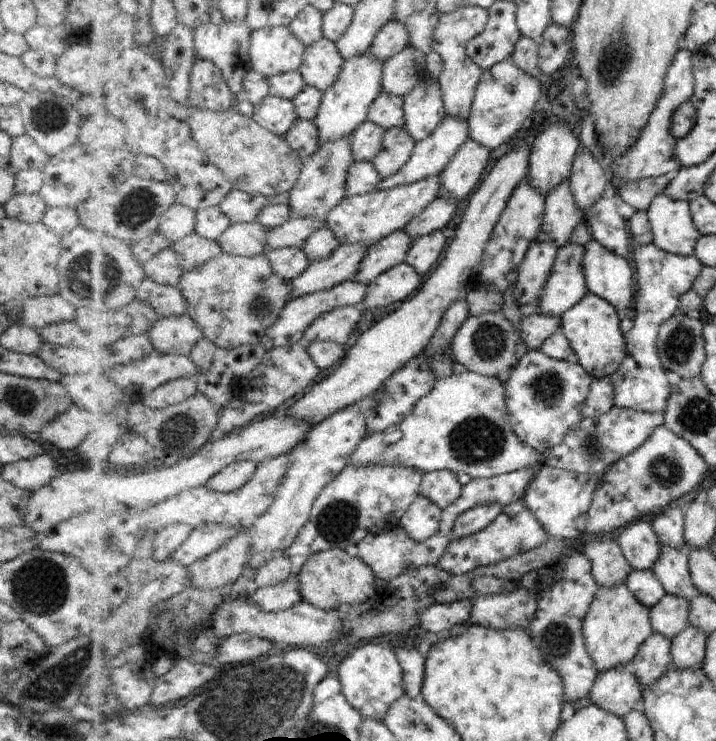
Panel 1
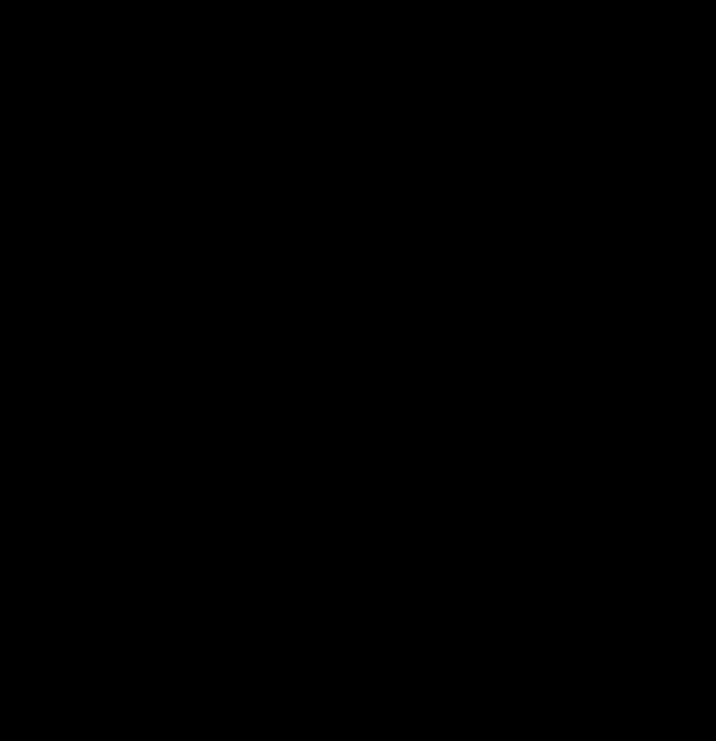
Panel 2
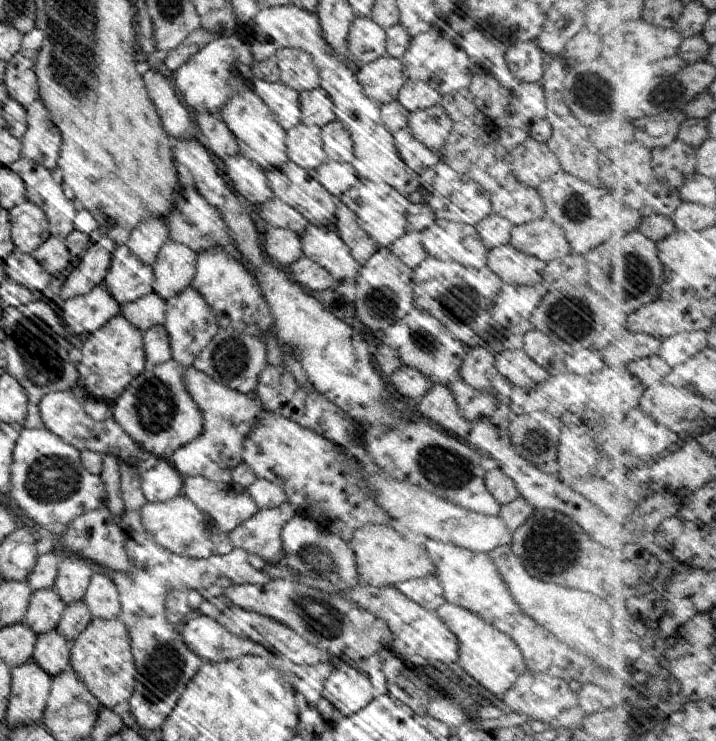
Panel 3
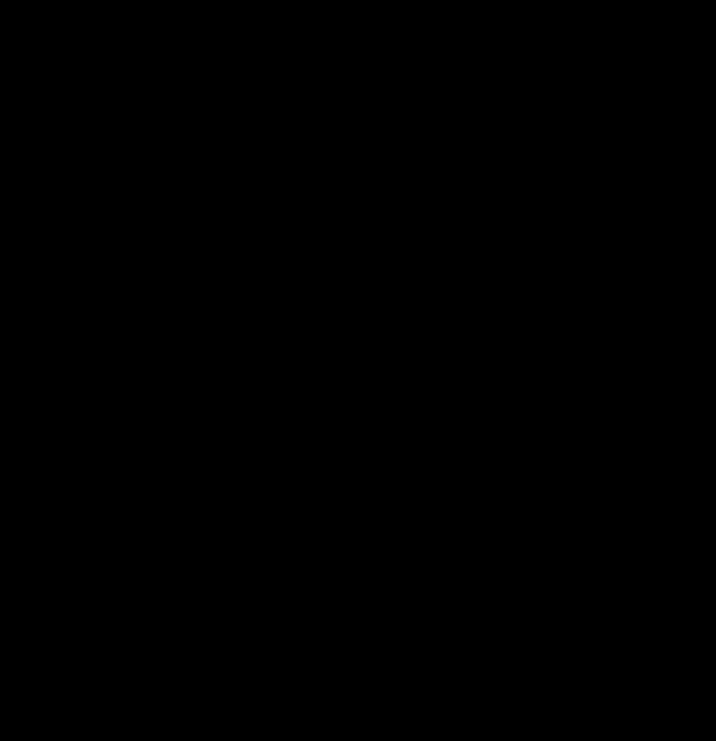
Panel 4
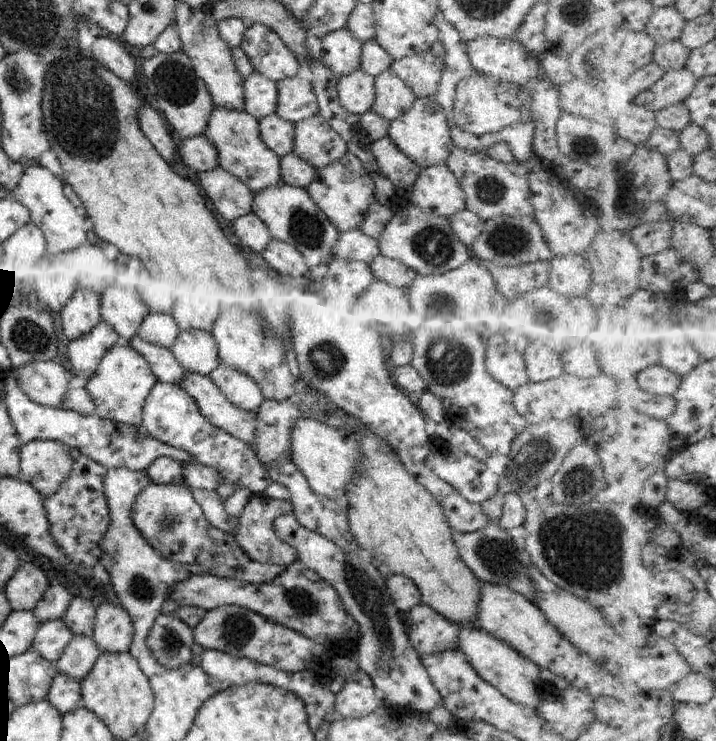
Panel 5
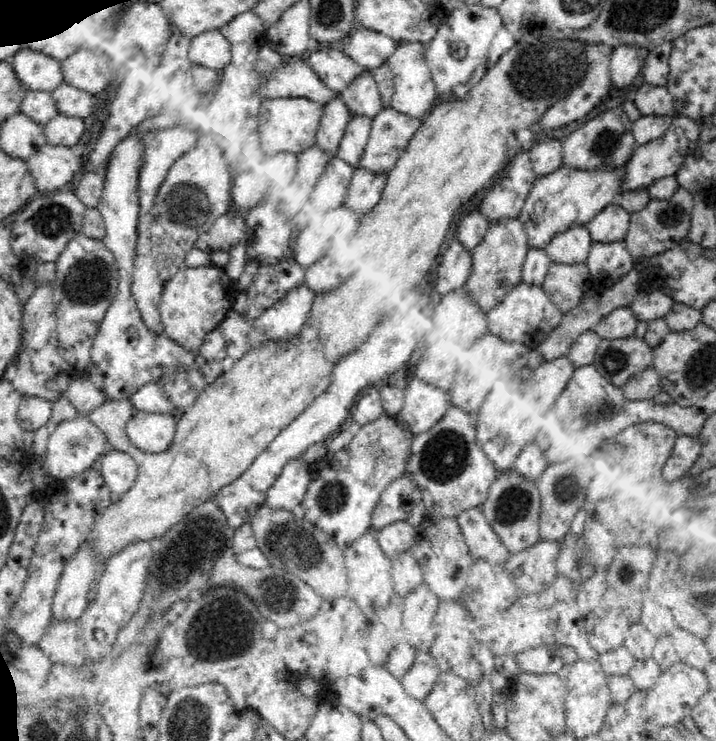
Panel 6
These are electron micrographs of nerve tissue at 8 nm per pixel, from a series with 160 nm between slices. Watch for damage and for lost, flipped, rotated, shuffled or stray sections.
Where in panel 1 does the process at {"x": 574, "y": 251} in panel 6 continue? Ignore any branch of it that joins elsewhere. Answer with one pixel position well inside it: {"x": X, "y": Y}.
{"x": 398, "y": 145}

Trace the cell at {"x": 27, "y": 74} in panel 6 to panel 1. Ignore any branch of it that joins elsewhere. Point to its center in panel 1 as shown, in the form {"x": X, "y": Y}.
{"x": 707, "y": 574}

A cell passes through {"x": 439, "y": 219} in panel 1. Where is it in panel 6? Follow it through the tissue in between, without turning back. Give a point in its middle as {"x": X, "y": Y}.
{"x": 546, "y": 155}

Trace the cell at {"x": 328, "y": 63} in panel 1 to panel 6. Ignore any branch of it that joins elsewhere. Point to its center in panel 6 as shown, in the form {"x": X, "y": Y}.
{"x": 620, "y": 322}

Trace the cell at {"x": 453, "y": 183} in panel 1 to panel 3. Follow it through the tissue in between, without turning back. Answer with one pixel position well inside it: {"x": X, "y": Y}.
{"x": 217, "y": 135}

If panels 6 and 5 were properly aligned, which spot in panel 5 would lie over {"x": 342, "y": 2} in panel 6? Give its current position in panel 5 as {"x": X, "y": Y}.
{"x": 10, "y": 320}

